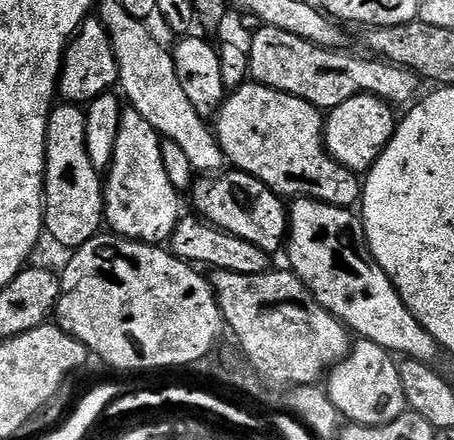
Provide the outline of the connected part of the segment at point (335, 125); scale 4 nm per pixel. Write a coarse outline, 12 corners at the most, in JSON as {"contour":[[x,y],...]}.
{"contour":[[377,96],[328,113],[325,147],[344,168],[368,173],[399,123]]}

